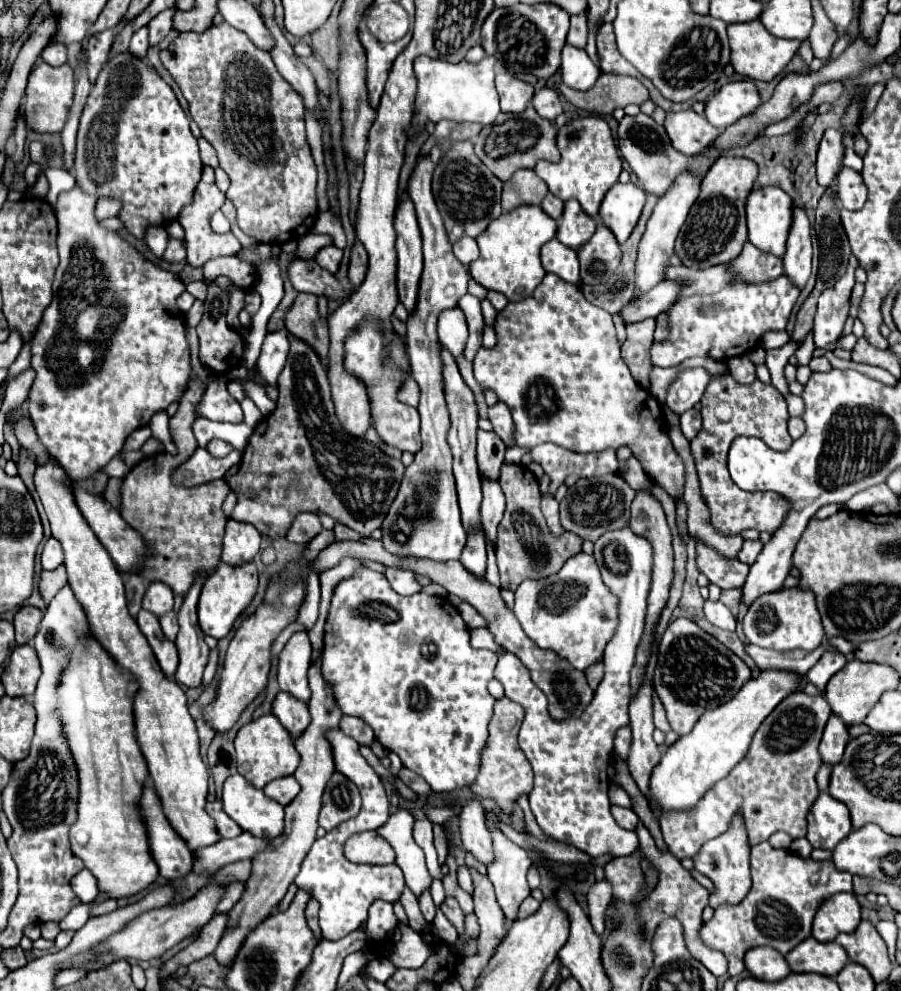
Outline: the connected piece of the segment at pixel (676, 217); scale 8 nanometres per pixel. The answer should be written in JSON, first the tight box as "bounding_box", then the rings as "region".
{"bounding_box":[635,169,703,295],"region":[[[685,169],[679,173],[679,177],[675,177],[675,183],[669,187],[669,191],[657,201],[649,221],[647,221],[647,229],[643,233],[643,239],[639,243],[639,257],[637,257],[637,289],[635,295],[641,295],[645,291],[649,291],[651,287],[655,287],[659,281],[663,281],[663,275],[669,267],[669,257],[673,255],[673,243],[679,235],[681,225],[687,219],[687,213],[691,209],[691,205],[695,203],[695,199],[699,197],[701,191],[701,181],[703,175],[699,171],[693,169]]]}

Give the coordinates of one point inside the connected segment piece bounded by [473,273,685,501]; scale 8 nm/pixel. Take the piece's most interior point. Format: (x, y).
(557, 364)

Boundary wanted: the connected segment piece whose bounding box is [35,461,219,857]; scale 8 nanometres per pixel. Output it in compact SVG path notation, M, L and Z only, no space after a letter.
M55 461L47 463L45 467L37 467L35 471L37 493L49 517L53 537L61 543L65 551L65 569L69 575L69 585L87 613L89 629L95 639L123 669L131 671L139 679L141 687L135 695L133 705L137 741L147 759L153 789L161 799L161 807L167 815L167 821L177 831L177 835L183 835L187 849L193 851L193 857L197 857L197 851L201 847L217 843L219 835L215 831L215 823L205 813L209 771L199 755L199 737L195 721L187 711L187 697L173 679L165 679L145 635L139 631L135 619L127 611L123 581L115 563L91 531L91 527L87 527L87 521L75 505L71 487L65 485L63 479L63 467Z

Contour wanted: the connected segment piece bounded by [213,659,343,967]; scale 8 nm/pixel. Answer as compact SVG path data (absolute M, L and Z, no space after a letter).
M321 659L309 669L309 687L311 687L311 703L309 703L309 713L311 713L311 725L307 731L295 741L295 749L301 755L301 763L295 771L295 779L301 785L301 793L285 807L285 835L277 837L269 847L265 847L255 859L253 859L253 869L251 877L247 879L247 889L241 897L241 901L231 909L225 933L215 949L215 959L221 967L229 967L235 961L235 955L239 953L239 947L243 945L243 939L263 921L271 915L273 907L279 905L279 901L285 897L289 885L293 883L295 875L299 873L301 861L311 849L315 841L315 831L317 831L317 815L321 809L321 795L327 785L327 779L333 775L335 765L333 765L333 755L331 755L331 745L325 739L325 733L329 729L337 729L343 713L339 711L331 687L323 681L321 671L319 671Z

